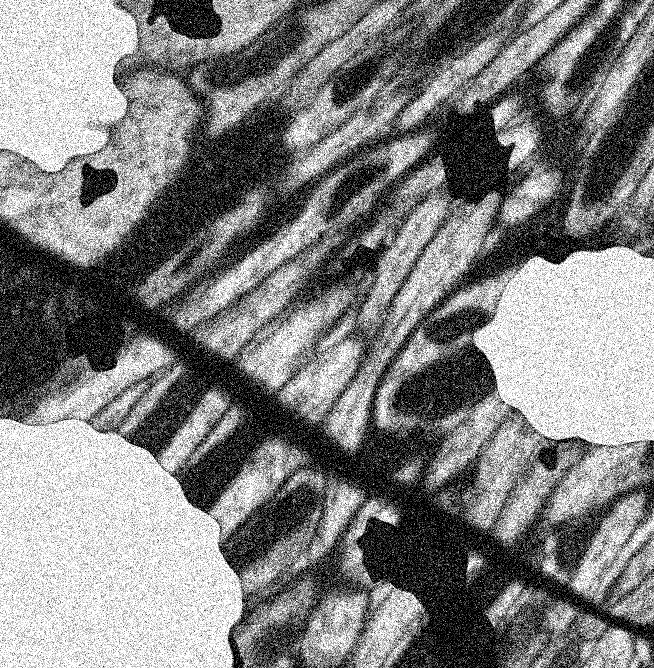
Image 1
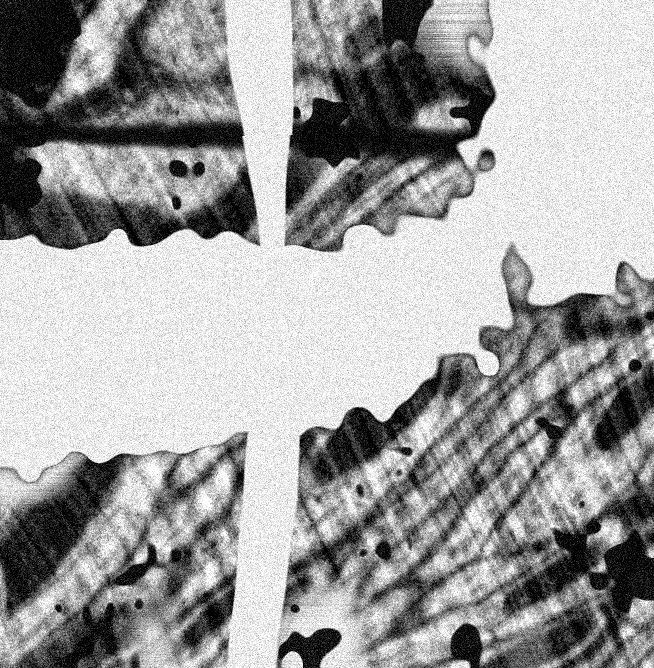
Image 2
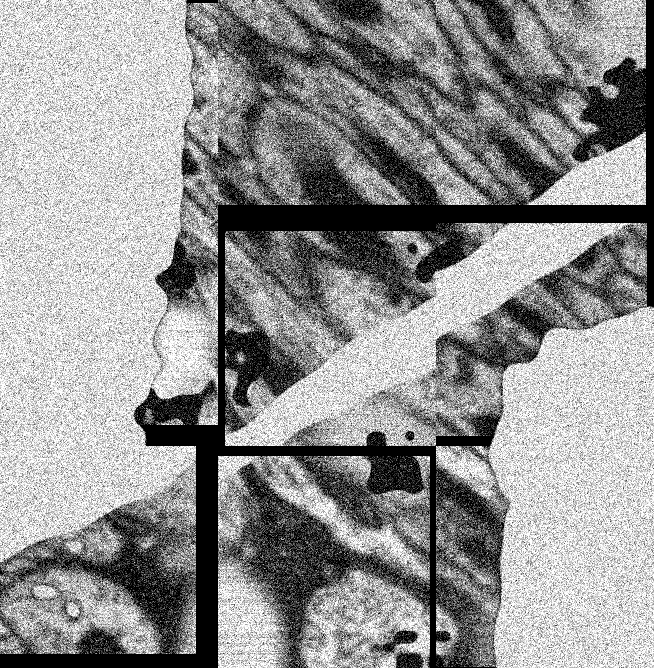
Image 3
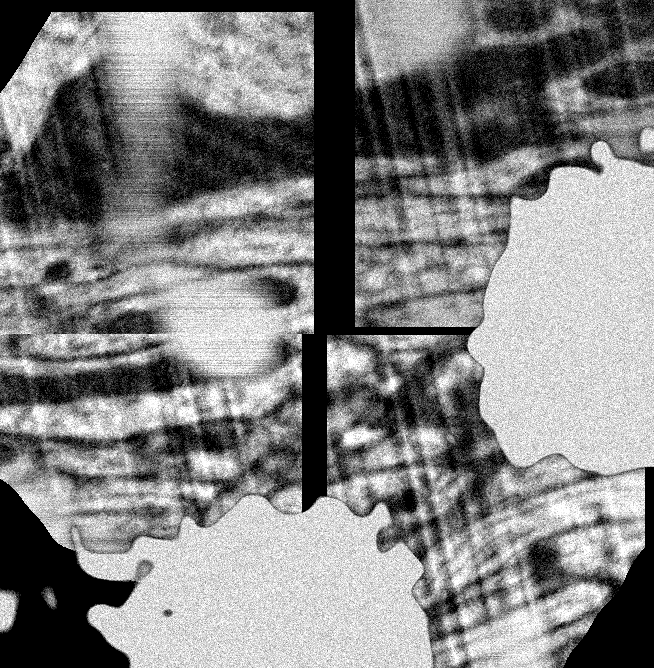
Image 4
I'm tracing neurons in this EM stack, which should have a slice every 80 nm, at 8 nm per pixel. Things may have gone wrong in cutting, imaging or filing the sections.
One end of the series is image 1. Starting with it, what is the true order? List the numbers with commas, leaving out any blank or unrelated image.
1, 4, 2, 3

